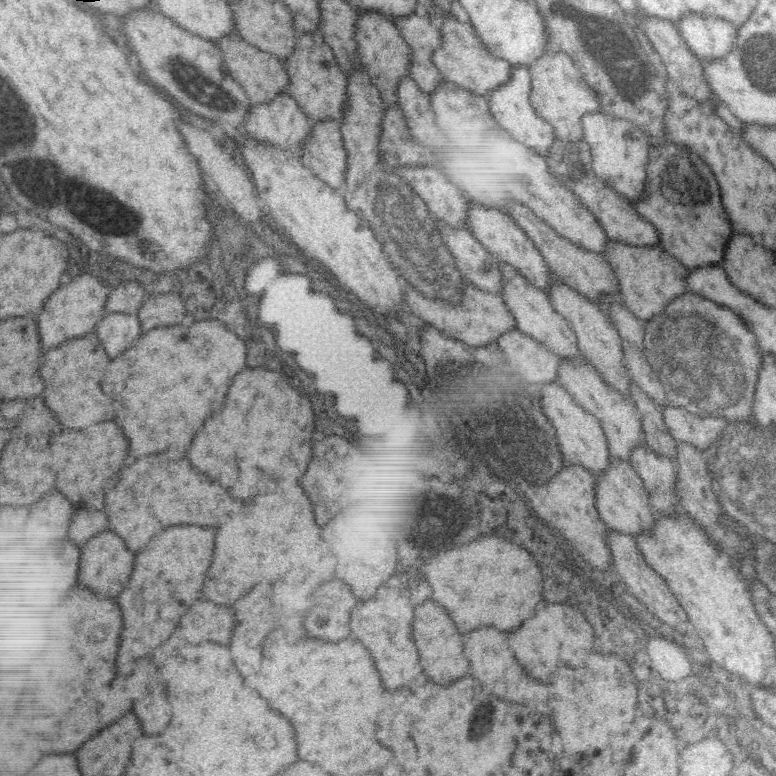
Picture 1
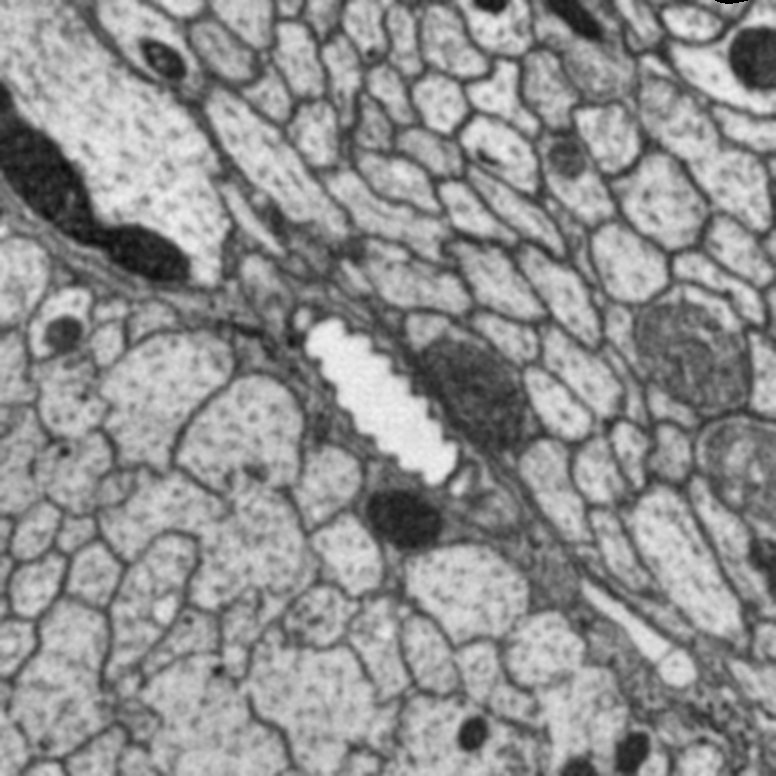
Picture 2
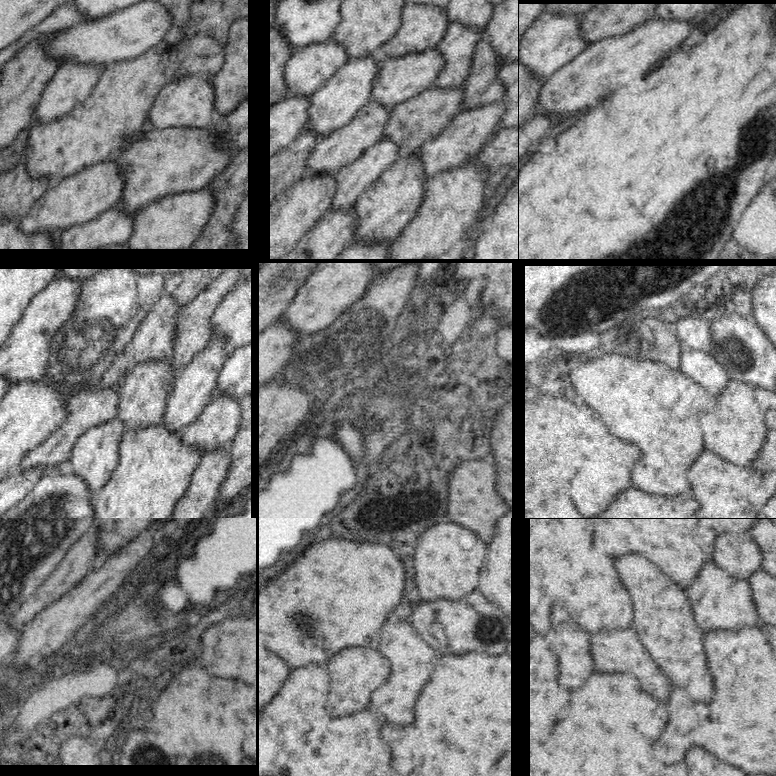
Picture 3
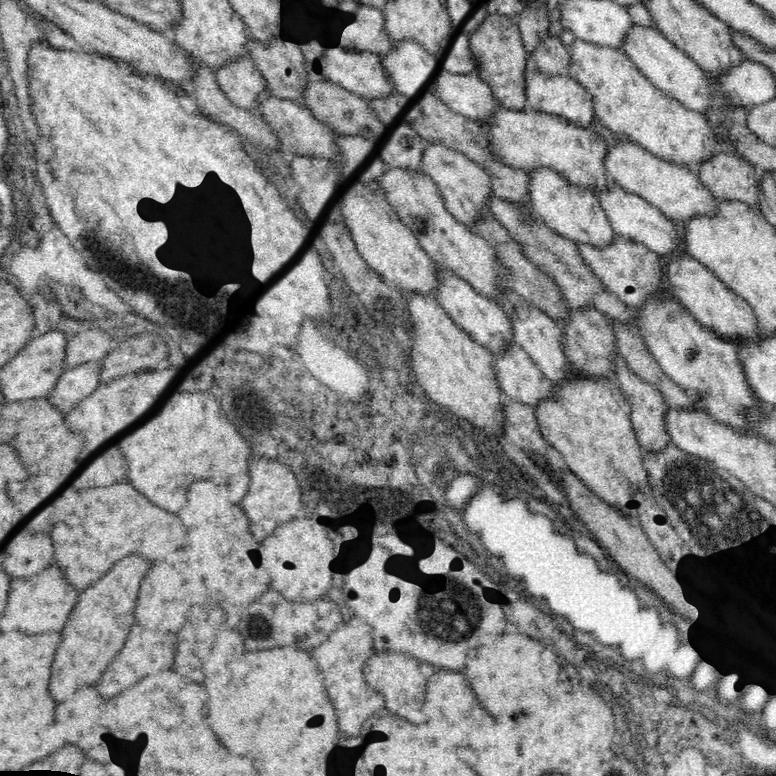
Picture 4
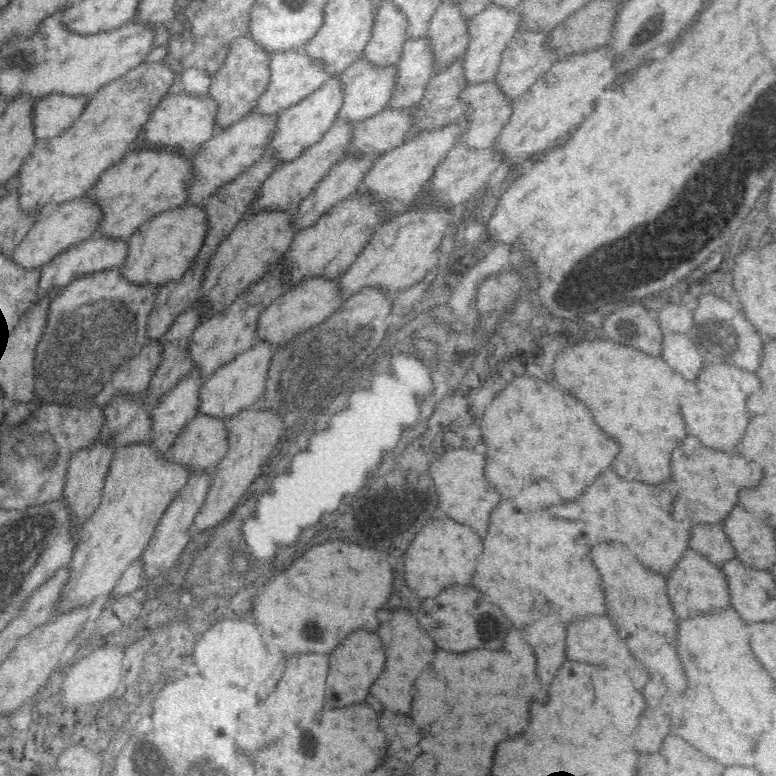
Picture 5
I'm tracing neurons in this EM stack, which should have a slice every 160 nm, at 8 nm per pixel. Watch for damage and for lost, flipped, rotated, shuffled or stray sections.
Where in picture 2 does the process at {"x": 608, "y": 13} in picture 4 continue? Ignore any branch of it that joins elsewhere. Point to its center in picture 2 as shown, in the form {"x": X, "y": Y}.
{"x": 754, "y": 66}

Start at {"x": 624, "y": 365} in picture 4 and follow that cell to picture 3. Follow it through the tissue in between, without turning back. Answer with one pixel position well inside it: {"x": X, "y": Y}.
{"x": 96, "y": 455}

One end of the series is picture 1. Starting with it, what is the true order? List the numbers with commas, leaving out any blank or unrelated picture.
1, 2, 5, 3, 4

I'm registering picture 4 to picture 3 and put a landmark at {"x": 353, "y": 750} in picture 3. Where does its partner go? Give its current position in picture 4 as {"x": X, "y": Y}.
{"x": 410, "y": 746}

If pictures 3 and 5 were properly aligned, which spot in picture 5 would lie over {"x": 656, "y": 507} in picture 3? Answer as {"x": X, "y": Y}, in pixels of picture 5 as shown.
{"x": 649, "y": 500}

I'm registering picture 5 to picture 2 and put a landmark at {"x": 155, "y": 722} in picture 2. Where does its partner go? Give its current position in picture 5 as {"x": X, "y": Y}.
{"x": 620, "y": 722}

